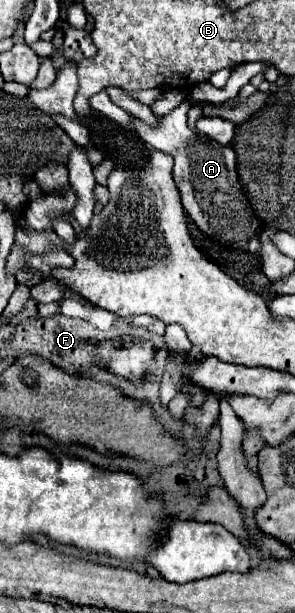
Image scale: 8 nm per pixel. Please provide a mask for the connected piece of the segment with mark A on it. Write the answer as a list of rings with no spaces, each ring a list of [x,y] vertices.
[[[252,62],[252,64],[236,66],[232,70],[232,76],[230,76],[226,88],[214,88],[210,82],[198,84],[196,88],[190,90],[188,98],[178,108],[174,108],[170,114],[160,118],[158,126],[148,126],[140,120],[134,120],[138,136],[144,142],[148,142],[152,148],[166,152],[174,158],[174,180],[182,194],[184,208],[186,208],[188,216],[192,218],[192,222],[206,236],[210,236],[214,240],[248,240],[250,236],[254,236],[256,230],[260,230],[262,224],[256,218],[256,214],[252,212],[252,208],[242,192],[242,186],[238,182],[234,150],[230,146],[222,146],[222,144],[198,134],[198,132],[192,132],[186,126],[186,112],[194,104],[210,102],[218,105],[234,98],[236,92],[240,92],[240,88],[246,86],[252,76],[262,72],[264,64],[266,62]]]

